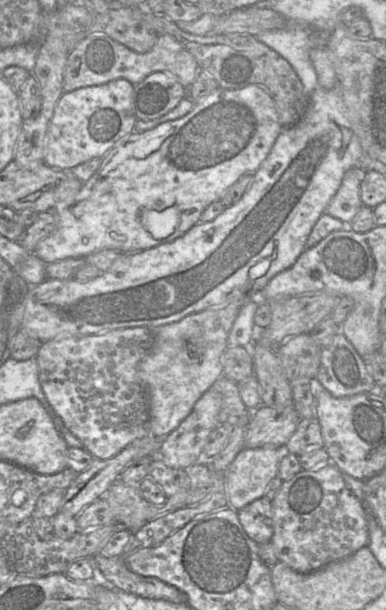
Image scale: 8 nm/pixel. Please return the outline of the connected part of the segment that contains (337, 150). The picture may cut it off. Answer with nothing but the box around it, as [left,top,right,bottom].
[21,86,366,343]

